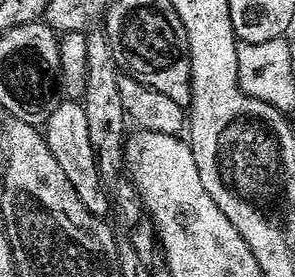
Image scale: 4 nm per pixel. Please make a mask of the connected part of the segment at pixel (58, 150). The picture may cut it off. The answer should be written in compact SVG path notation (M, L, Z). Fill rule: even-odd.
M63 100L59 107L49 116L45 127L45 137L49 152L53 152L53 160L61 164L61 172L65 172L65 180L73 184L73 192L85 204L85 208L92 216L100 220L106 219L112 209L108 191L104 189L97 172L97 160L93 152L93 144L89 144L89 123L85 120L82 101Z

